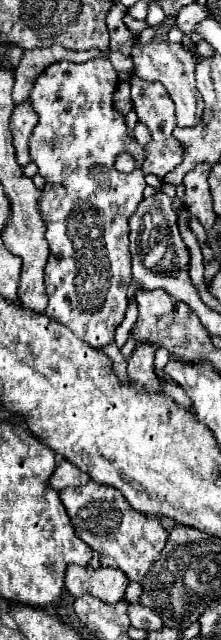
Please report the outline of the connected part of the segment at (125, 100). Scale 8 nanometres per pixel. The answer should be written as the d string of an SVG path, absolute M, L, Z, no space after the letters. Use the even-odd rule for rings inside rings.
M120 82L116 92L114 92L114 106L118 112L128 114L132 110L132 100L130 100L130 84L128 82Z

